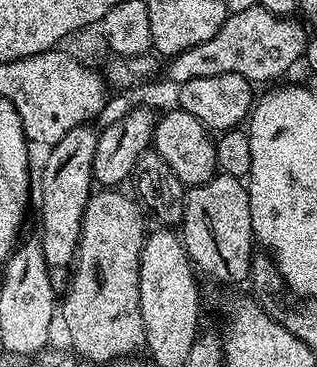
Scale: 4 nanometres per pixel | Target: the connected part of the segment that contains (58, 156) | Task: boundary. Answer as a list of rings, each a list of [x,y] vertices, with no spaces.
[[[87,123],[79,125],[50,146],[39,179],[39,242],[48,267],[49,280],[55,289],[64,288],[68,284],[77,256],[78,241],[81,239],[83,213],[89,204],[89,196],[93,193],[92,169],[99,133],[91,127],[93,126]]]

